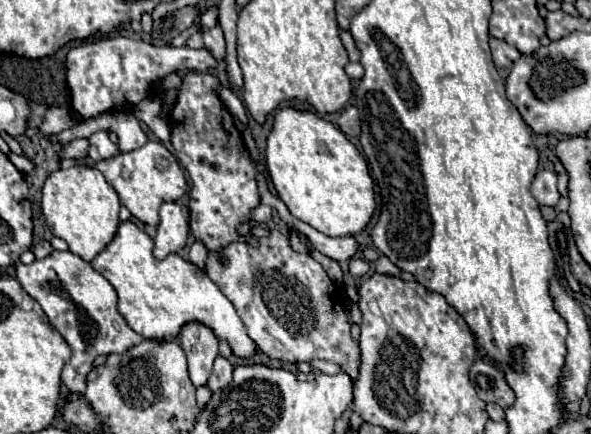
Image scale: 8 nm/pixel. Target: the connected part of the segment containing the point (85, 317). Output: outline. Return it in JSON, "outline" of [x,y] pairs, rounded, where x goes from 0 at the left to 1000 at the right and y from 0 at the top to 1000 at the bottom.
{"outline":[[[88,578],[78,597],[51,611],[30,606],[27,643],[37,652],[41,671],[68,698],[85,744],[105,767],[122,804],[122,827],[105,850],[105,882],[118,906],[139,915],[146,901],[146,864],[152,859],[162,818],[210,813],[244,786],[244,776],[206,735],[196,707],[193,661],[166,624],[159,624],[152,606],[118,578]]]}

